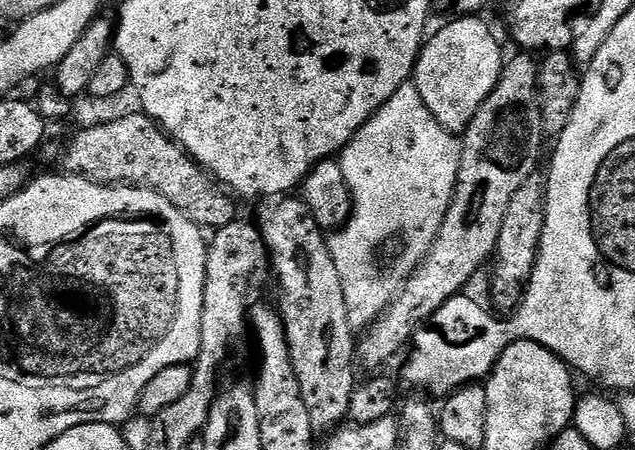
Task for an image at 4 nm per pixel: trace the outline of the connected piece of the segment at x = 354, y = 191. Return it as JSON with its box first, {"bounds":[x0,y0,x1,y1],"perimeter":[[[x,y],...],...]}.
{"bounds":[328,83,462,331],"perimeter":[[[407,83],[398,88],[396,93],[392,95],[390,99],[385,101],[382,106],[375,111],[372,116],[369,117],[365,123],[358,128],[358,133],[354,138],[342,148],[340,154],[340,164],[342,166],[342,174],[344,179],[348,183],[348,191],[350,192],[350,203],[353,209],[350,213],[350,217],[347,219],[346,224],[337,230],[329,238],[328,244],[330,246],[330,254],[332,259],[336,263],[336,271],[340,271],[340,279],[342,280],[342,286],[344,287],[344,303],[348,307],[348,323],[354,330],[362,331],[367,327],[373,325],[375,319],[381,315],[382,312],[388,308],[390,302],[394,300],[400,285],[399,282],[394,282],[394,277],[390,273],[385,273],[384,270],[378,269],[378,265],[374,262],[374,256],[378,253],[378,248],[381,245],[389,243],[393,237],[398,237],[402,233],[402,237],[406,240],[406,254],[402,257],[402,265],[406,268],[406,271],[413,270],[415,266],[421,262],[422,258],[430,252],[430,249],[434,245],[435,239],[438,237],[438,232],[442,226],[442,220],[446,214],[446,209],[450,205],[450,200],[454,198],[454,188],[458,182],[458,172],[460,171],[460,155],[462,154],[461,144],[456,140],[455,134],[445,129],[440,122],[432,115],[431,111],[428,111],[428,107],[425,106],[425,101],[420,97],[420,92],[412,83]]]}

